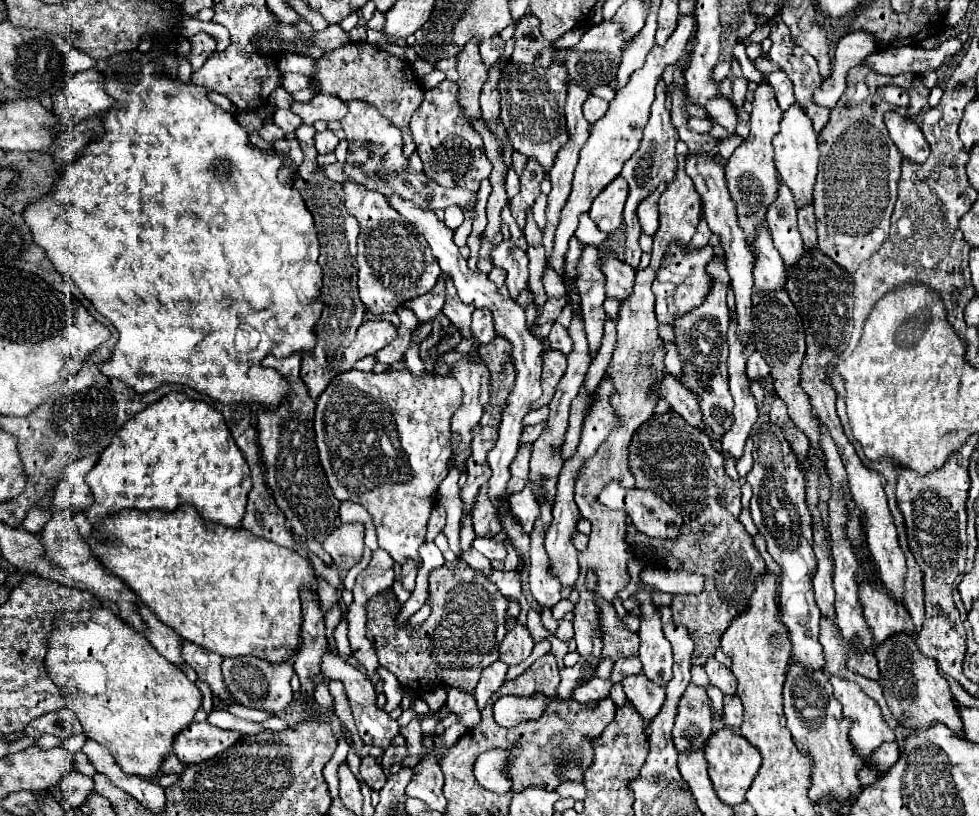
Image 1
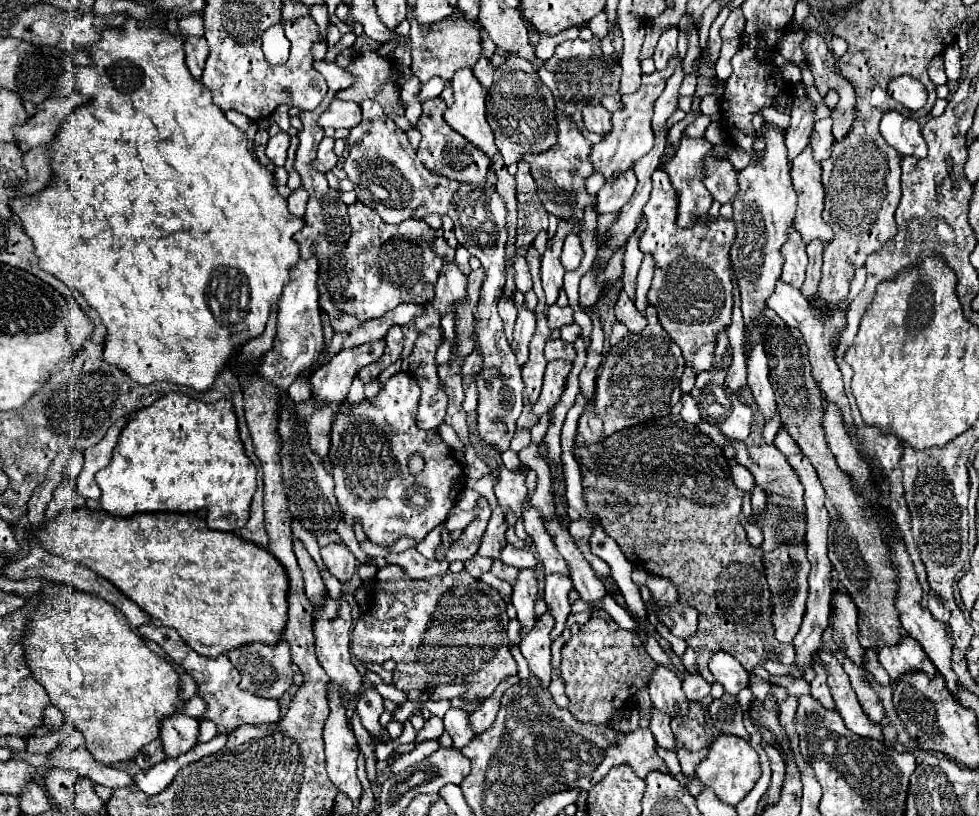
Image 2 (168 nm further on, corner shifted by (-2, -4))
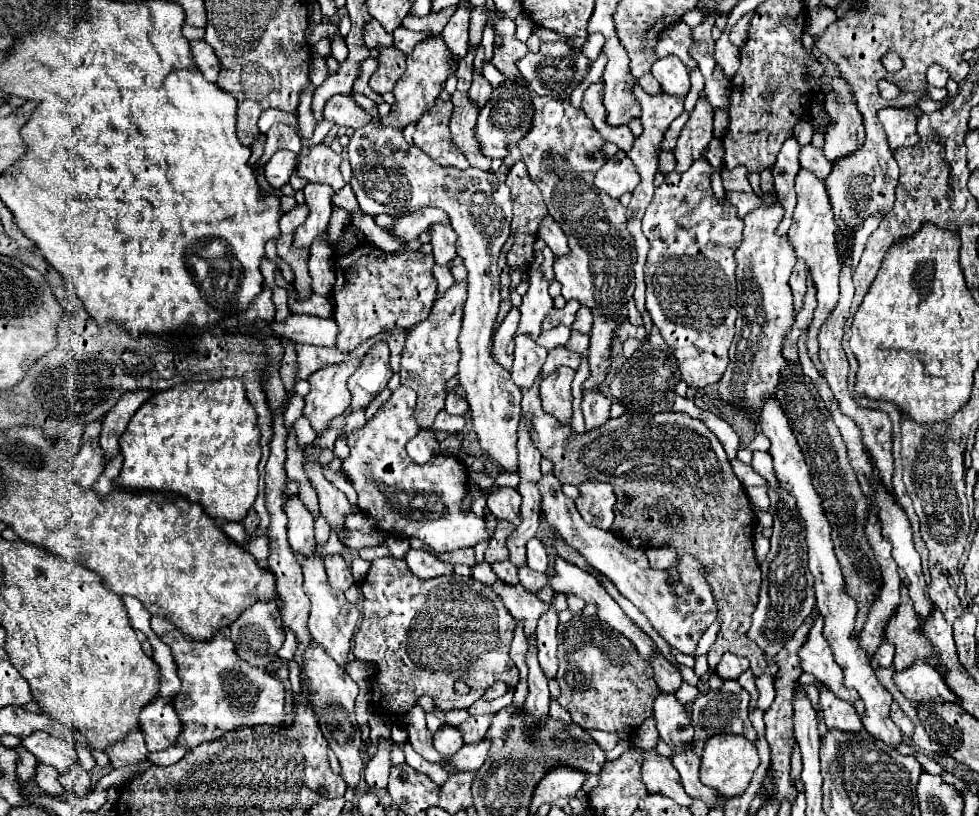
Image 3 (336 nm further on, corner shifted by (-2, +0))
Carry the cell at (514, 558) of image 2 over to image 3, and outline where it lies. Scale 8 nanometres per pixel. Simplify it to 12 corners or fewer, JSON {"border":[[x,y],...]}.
{"border":[[538,539],[526,545],[528,567],[538,573],[548,571],[546,549]]}

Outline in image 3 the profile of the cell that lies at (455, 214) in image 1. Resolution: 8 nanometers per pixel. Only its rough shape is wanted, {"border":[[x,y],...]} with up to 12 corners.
{"border":[[420,209],[396,219],[394,235],[412,241],[432,223],[448,223],[441,209]]}

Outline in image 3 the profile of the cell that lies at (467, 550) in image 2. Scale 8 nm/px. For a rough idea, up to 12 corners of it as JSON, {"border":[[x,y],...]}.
{"border":[[474,547],[456,549],[448,557],[450,563],[476,563]]}

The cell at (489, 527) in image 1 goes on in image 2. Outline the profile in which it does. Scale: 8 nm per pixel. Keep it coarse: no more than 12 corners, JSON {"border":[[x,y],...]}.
{"border":[[496,507],[478,555],[496,561],[508,543],[504,511]]}

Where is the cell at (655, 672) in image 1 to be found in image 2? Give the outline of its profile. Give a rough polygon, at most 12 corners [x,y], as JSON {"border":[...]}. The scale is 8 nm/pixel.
{"border":[[660,665],[648,691],[668,717],[688,715],[682,683]]}

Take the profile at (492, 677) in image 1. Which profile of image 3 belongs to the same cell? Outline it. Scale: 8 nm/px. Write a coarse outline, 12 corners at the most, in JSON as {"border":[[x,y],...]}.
{"border":[[476,715],[460,725],[464,743],[484,739],[494,715]]}

